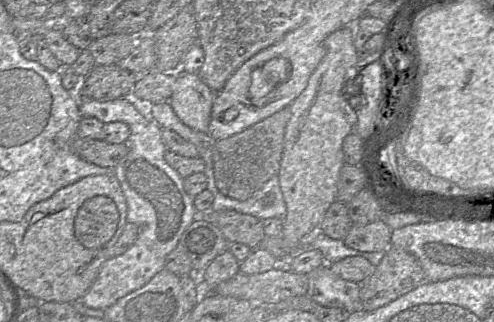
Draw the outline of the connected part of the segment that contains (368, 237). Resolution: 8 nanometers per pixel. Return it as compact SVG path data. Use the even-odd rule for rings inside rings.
M384 219L367 225L353 224L344 243L349 248L361 252L386 251L391 245L392 231Z

